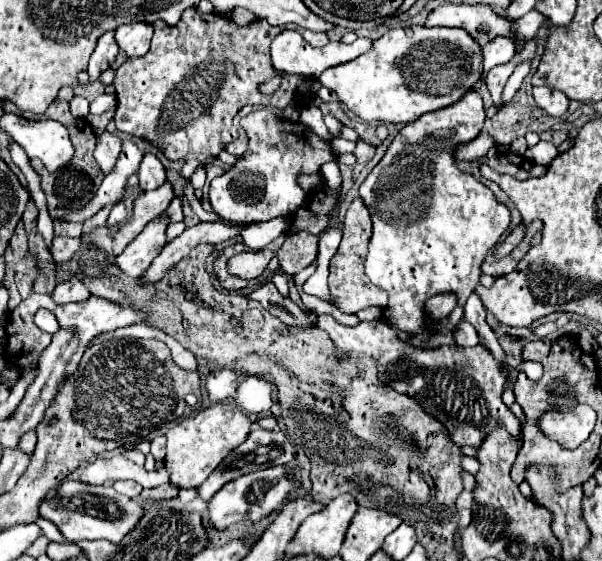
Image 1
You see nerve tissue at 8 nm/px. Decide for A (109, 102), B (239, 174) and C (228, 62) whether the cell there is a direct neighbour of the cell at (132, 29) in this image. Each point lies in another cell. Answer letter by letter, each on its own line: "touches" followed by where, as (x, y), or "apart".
A: apart
B: apart
C: touches (149, 45)

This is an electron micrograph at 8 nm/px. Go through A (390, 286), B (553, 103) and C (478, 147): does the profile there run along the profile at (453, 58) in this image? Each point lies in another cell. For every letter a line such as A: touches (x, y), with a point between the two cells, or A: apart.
A: touches (439, 108)
B: apart
C: apart

